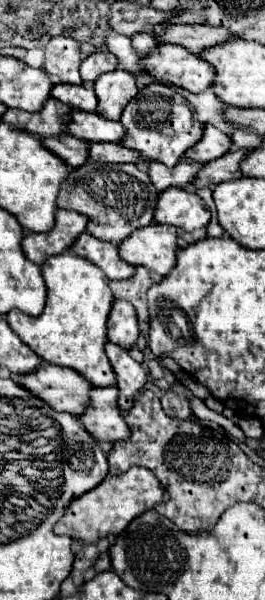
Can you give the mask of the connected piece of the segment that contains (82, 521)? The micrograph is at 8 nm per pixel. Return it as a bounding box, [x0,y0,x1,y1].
[54,466,166,542]

